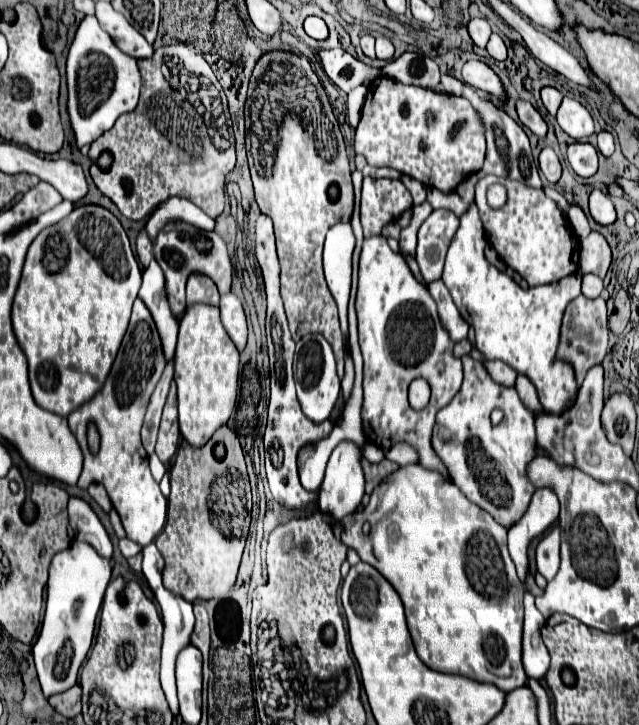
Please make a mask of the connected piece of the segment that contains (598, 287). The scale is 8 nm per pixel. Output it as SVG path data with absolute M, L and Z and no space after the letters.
M593 274L583 276L583 294L587 298L599 298L601 290L603 290L603 280L601 278L597 278Z

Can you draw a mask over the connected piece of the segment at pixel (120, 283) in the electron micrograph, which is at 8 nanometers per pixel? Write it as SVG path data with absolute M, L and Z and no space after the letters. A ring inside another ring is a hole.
M79 206L75 208L67 218L63 218L61 222L53 224L51 228L45 228L43 232L39 232L39 236L31 242L29 246L29 252L27 252L27 258L25 258L25 266L23 266L21 282L19 282L19 288L17 288L17 294L15 294L15 300L13 300L13 312L11 312L11 318L13 318L13 332L17 336L17 342L21 346L21 350L25 352L27 356L27 362L29 362L29 382L31 382L31 392L33 392L33 398L35 402L43 408L43 410L49 410L53 414L59 414L59 416L67 416L71 414L75 408L79 408L83 402L91 400L93 394L103 386L109 370L111 370L111 364L115 360L115 354L121 346L121 340L123 340L123 334L127 330L127 324L129 324L129 316L131 316L131 306L137 298L137 292L139 292L139 286L141 286L141 270L139 270L139 264L133 256L133 250L129 246L129 238L123 230L123 226L119 224L119 220L105 208L101 206ZM81 224L97 224L95 228L83 228L79 230Z

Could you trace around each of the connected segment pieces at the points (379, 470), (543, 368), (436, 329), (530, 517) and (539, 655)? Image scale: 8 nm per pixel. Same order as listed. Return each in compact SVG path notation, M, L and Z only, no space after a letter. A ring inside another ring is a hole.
M365 458L361 459L363 464L363 472L365 472L365 492L371 494L371 490L391 472L395 472L399 466L395 466L395 462L389 462L389 460L383 460L379 464L369 464Z
M475 204L461 216L459 230L449 246L443 282L453 296L463 320L475 330L477 350L487 360L503 360L511 364L519 374L525 374L537 388L539 400L545 412L559 414L577 390L571 366L557 360L559 328L565 306L581 294L581 272L571 278L563 278L555 284L535 286L523 290L513 278L499 272L485 260L485 230Z
M371 236L365 238L361 258L359 258L359 290L357 290L357 318L359 318L359 344L365 360L365 376L363 376L363 426L369 440L375 440L379 448L387 450L395 442L409 442L419 452L419 464L429 470L439 470L447 476L443 470L443 464L439 462L439 456L431 450L431 430L435 424L435 414L451 402L451 398L459 392L463 382L463 368L461 360L453 358L453 342L449 340L447 332L439 324L437 308L427 292L425 286L421 286L415 276L411 274L407 262L401 254L393 252L383 236ZM425 378L431 386L431 400L423 410L409 408L407 402L407 388L411 380Z
M539 488L533 494L531 506L523 520L519 520L509 530L509 554L511 560L517 566L519 576L527 576L529 562L527 562L527 550L533 538L543 536L559 518L559 502L555 494L547 488Z
M525 592L525 624L523 624L523 668L529 678L543 678L549 668L549 654L541 640L541 628L545 624L543 616L535 608L535 598Z

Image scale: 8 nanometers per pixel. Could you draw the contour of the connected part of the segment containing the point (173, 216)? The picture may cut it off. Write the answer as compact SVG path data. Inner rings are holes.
M169 198L163 204L159 204L159 208L151 214L149 222L147 222L147 234L155 240L157 230L167 222L167 220L183 220L187 224L193 224L197 228L203 230L213 230L215 220L209 218L201 208L197 208L193 202L185 200L185 198Z

